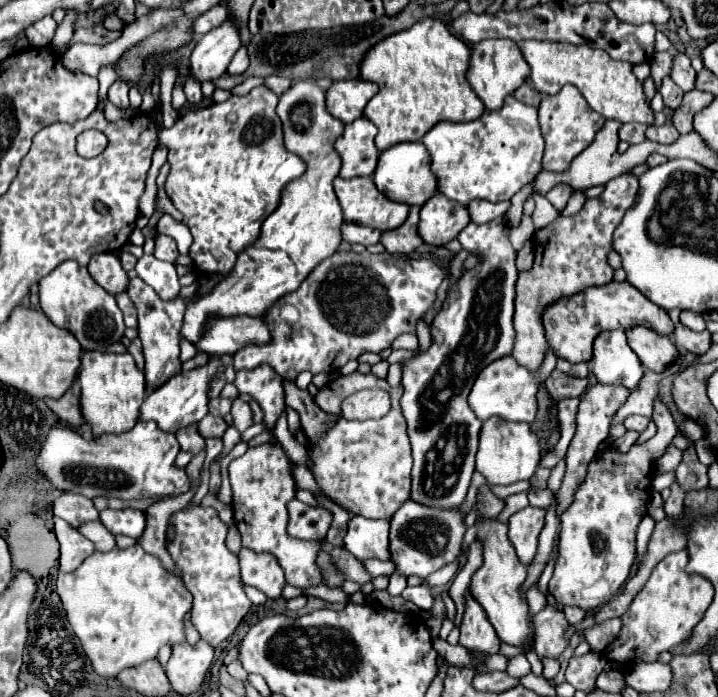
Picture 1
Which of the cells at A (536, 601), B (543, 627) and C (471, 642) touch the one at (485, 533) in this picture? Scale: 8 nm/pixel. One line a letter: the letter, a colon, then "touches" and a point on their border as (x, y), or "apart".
A: touches (528, 604)
B: touches (533, 626)
C: touches (485, 614)

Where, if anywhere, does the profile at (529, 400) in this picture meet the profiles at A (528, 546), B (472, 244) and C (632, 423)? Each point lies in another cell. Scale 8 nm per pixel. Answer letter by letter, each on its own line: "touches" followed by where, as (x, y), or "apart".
A: apart
B: touches (474, 382)
C: apart

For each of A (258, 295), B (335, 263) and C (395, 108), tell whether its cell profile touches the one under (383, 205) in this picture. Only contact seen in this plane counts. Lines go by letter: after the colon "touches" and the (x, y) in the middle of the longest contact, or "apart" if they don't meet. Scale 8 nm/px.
A: touches (338, 199)
B: apart
C: apart

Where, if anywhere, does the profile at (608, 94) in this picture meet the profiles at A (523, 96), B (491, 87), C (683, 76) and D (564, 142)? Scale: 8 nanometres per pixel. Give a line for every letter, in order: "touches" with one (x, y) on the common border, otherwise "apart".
A: touches (537, 89)
B: touches (524, 58)
C: apart
D: touches (583, 98)

